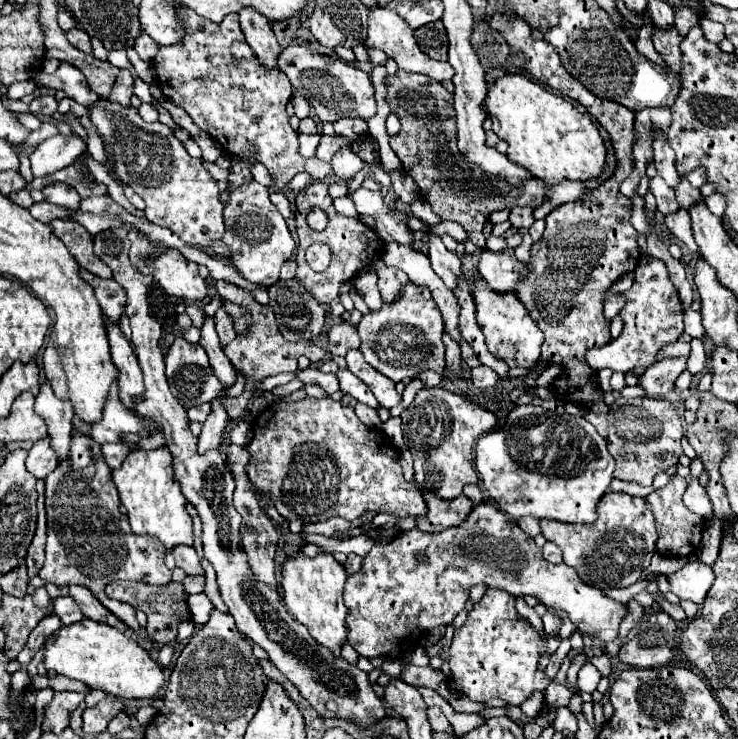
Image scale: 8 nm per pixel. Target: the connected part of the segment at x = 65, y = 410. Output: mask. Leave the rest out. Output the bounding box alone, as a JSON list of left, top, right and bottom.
[34,379,74,459]

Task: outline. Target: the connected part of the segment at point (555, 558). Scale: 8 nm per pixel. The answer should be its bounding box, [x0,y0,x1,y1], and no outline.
[544,543,562,563]

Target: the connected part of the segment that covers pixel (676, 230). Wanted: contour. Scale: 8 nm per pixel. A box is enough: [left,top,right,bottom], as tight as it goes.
[666,209,698,251]

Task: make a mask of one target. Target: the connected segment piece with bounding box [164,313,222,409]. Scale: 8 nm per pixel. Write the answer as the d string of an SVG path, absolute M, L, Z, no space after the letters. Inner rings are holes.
M180 313L176 317L176 323L172 325L174 343L172 343L170 351L164 357L170 391L172 391L172 395L176 395L180 399L180 403L186 409L194 407L194 405L200 405L200 403L206 403L206 401L212 401L218 395L218 391L222 391L222 383L218 383L218 377L214 375L214 369L210 367L206 351L198 343L188 343L184 339L184 329L188 329L190 325L192 325L192 321L186 313Z

